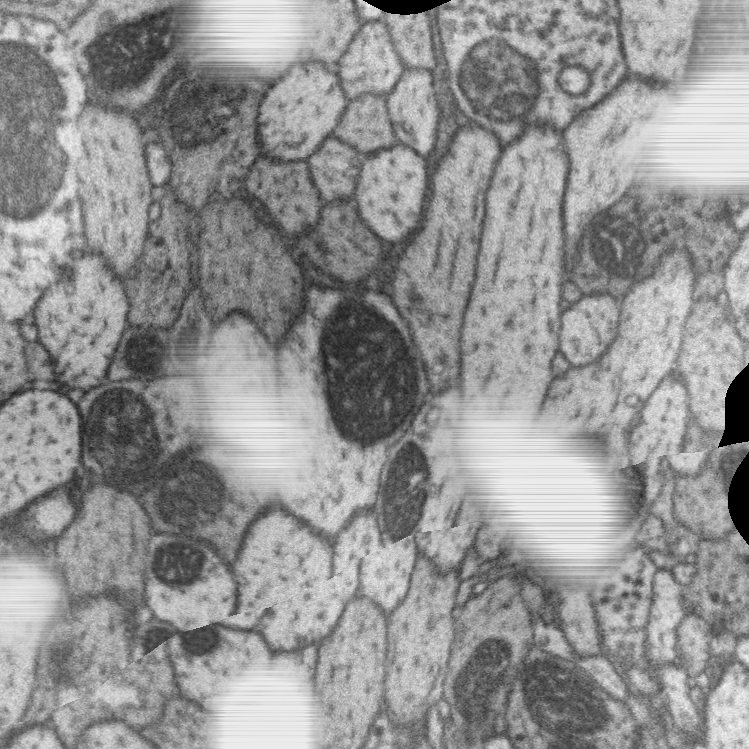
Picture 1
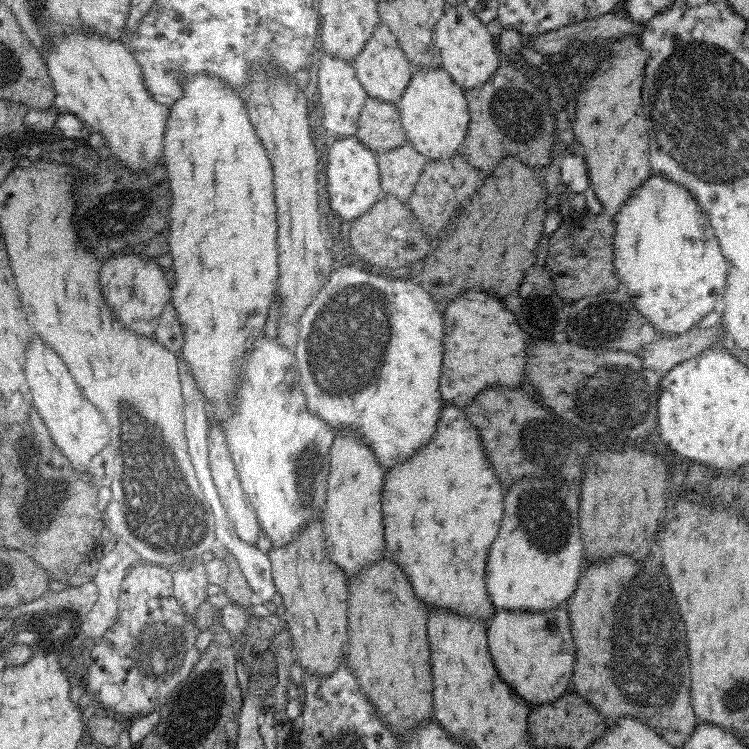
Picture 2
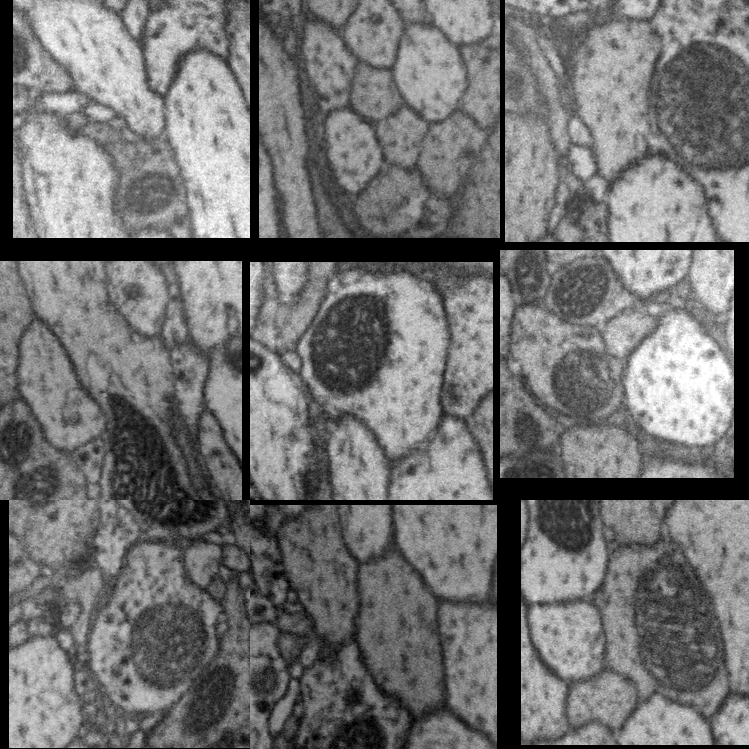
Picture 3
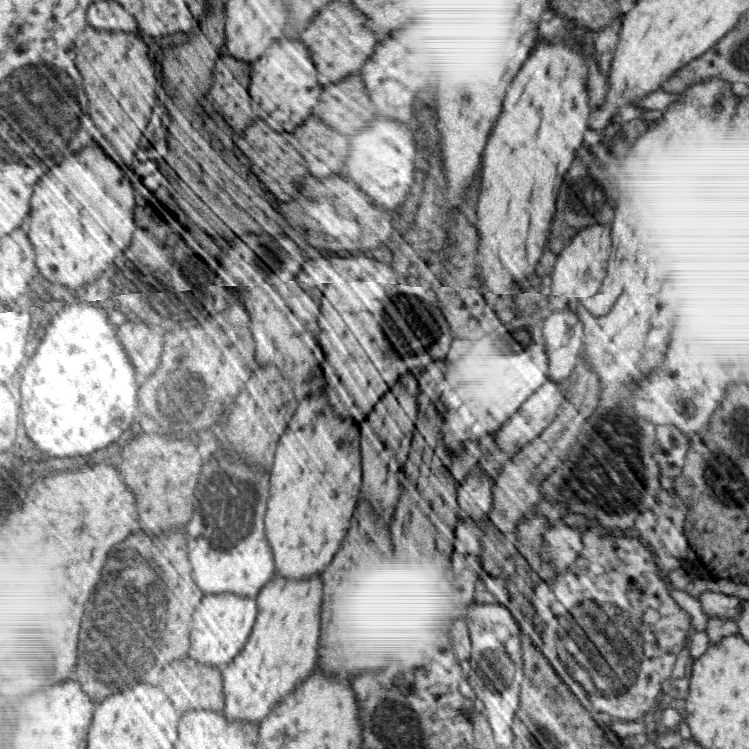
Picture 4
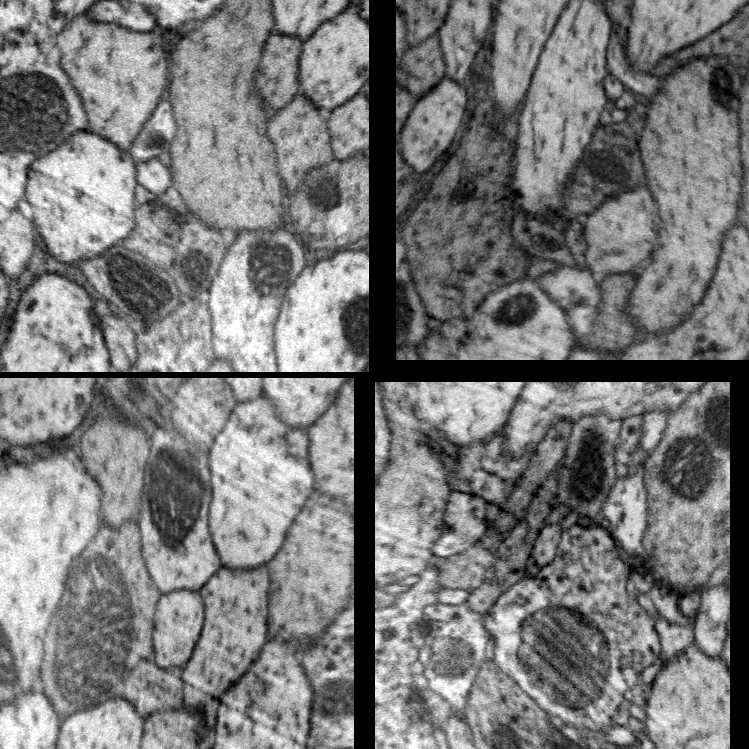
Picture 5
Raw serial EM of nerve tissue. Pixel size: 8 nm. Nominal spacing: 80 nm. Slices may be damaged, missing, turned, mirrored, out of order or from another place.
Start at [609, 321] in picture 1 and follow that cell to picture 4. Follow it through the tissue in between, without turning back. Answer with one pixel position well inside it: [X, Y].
[580, 268]

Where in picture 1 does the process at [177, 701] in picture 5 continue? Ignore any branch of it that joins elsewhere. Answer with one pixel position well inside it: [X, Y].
[187, 729]

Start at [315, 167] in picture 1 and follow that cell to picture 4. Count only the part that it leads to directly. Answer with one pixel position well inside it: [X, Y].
[320, 144]

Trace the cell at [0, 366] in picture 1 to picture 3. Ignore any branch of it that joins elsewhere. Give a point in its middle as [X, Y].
[716, 268]

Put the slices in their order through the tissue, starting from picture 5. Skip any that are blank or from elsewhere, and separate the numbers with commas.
5, 4, 3, 2, 1

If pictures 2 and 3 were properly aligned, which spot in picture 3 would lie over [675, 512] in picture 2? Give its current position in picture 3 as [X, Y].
[687, 514]

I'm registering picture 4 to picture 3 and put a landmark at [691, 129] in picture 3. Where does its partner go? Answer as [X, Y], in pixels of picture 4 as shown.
[52, 136]

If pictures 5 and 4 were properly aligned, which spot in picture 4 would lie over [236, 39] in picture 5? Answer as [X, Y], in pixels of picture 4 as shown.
[202, 51]

